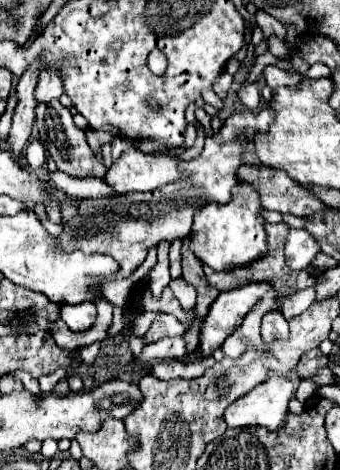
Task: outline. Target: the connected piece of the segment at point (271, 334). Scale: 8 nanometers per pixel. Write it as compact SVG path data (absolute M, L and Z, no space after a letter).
M269 311L267 315L263 315L263 321L261 321L261 335L263 335L263 341L269 343L269 341L283 341L283 339L289 339L289 327L287 327L287 321L281 313L273 313Z

